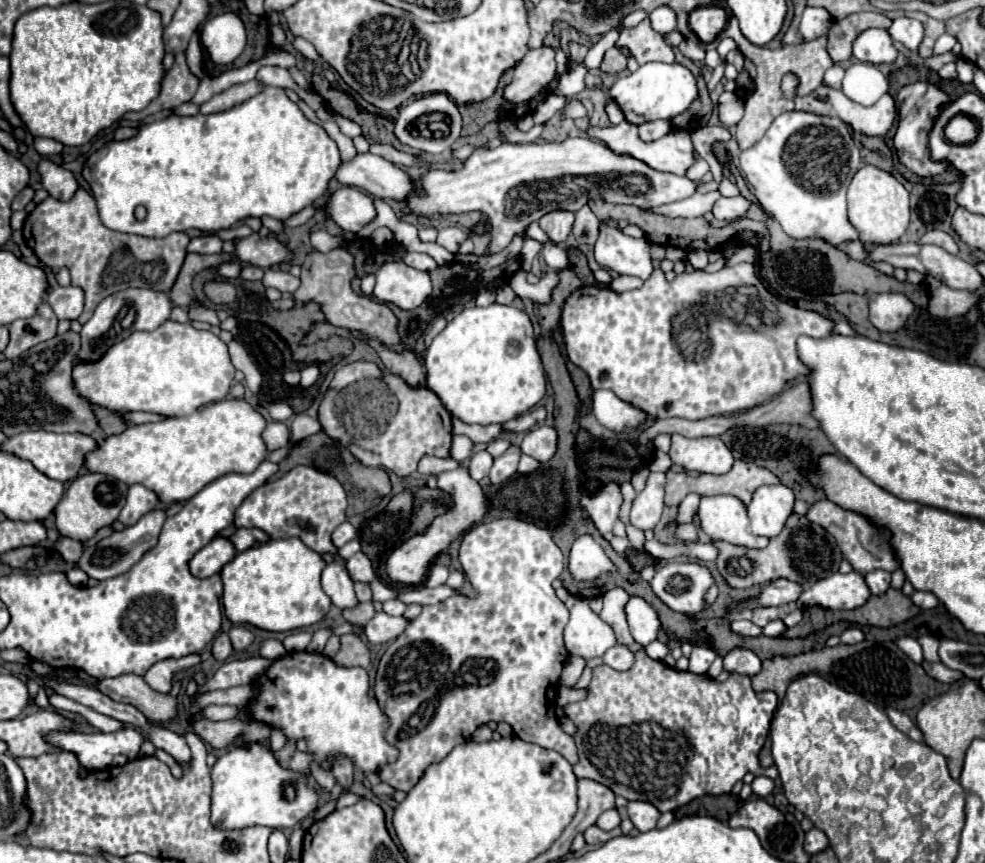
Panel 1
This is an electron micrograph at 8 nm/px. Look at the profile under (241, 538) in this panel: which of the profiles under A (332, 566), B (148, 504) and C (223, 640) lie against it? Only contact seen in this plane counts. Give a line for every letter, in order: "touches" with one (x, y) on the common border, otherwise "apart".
A: apart
B: apart
C: apart

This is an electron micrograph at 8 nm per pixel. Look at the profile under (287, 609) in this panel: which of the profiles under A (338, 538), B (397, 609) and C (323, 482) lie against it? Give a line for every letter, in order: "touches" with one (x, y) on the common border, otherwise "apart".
A: apart
B: apart
C: touches (299, 540)

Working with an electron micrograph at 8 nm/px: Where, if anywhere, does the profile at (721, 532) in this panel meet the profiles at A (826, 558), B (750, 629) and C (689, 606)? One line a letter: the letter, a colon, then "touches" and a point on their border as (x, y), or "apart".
A: touches (742, 545)
B: apart
C: apart

